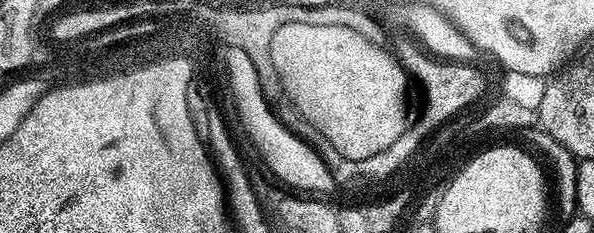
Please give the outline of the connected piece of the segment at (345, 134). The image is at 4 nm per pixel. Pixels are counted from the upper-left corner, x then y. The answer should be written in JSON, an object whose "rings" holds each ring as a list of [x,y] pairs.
{"rings":[[[288,24],[280,26],[275,38],[271,38],[271,62],[288,103],[305,124],[309,123],[330,144],[332,151],[346,160],[360,161],[379,154],[404,134],[410,119],[405,109],[405,91],[411,85],[411,77],[394,53],[385,50],[347,26]]]}

